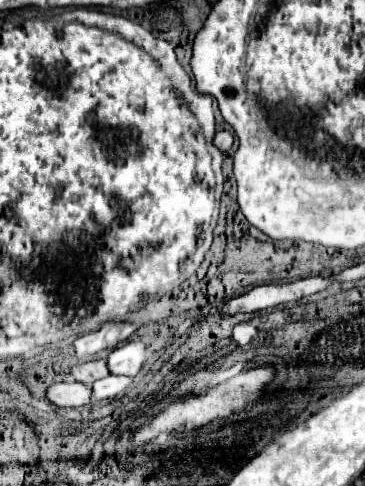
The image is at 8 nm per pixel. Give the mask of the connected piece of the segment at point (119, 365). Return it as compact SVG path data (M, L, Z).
M126 341L108 355L106 363L112 375L134 377L142 369L144 359L146 359L146 345L142 341Z

